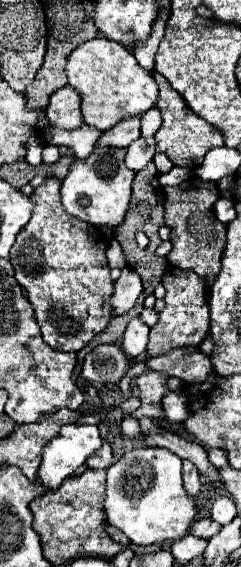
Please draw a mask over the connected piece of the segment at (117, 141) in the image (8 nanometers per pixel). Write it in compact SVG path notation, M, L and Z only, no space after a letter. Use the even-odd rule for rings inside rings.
M127 118L115 124L113 128L105 130L101 138L97 140L95 146L113 146L113 148L127 148L131 140L137 140L141 136L139 130L139 120L137 118Z

